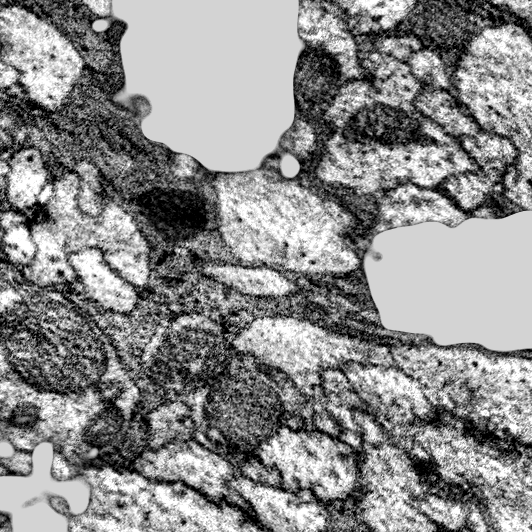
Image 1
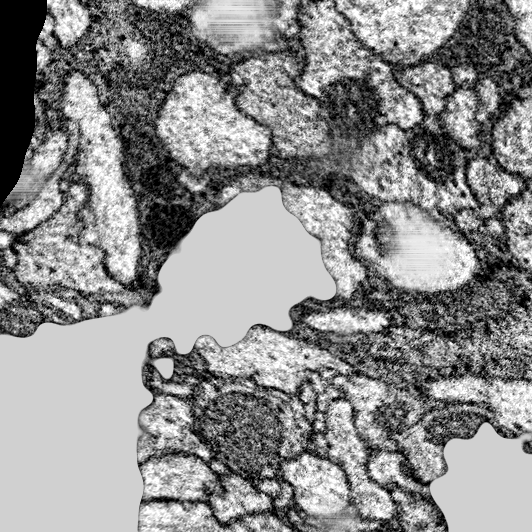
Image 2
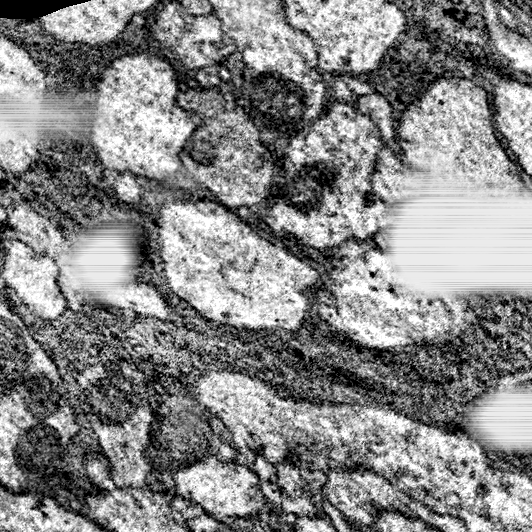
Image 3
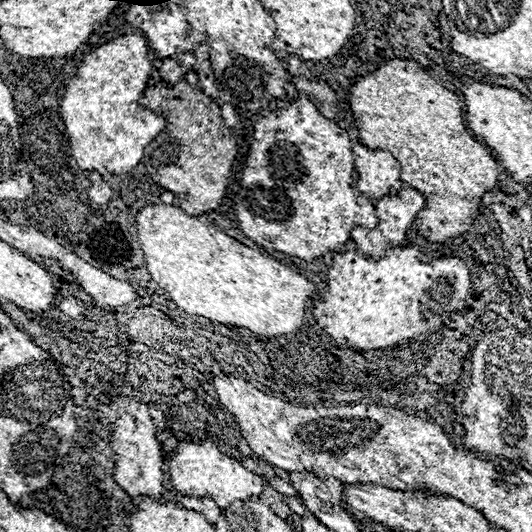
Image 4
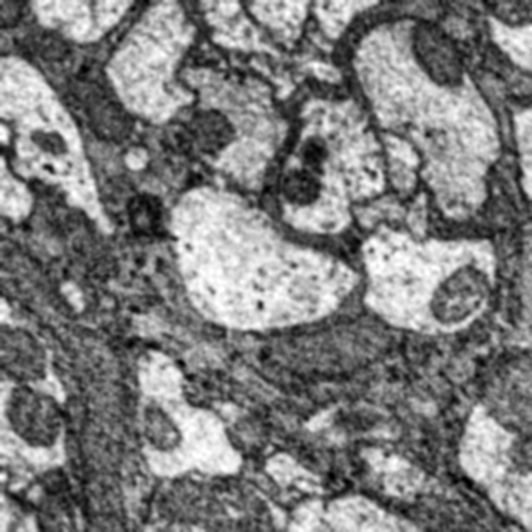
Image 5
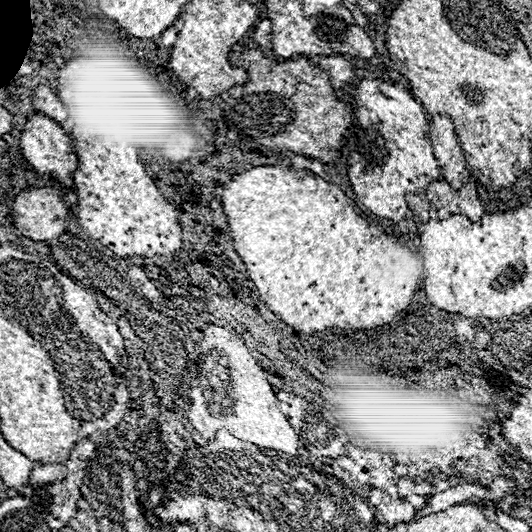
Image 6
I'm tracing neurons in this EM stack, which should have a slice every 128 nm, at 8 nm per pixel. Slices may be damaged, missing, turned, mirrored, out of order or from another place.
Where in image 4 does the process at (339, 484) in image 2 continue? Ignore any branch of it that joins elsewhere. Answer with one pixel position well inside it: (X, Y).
(198, 467)

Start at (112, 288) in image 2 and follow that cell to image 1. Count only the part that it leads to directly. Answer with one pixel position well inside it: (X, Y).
(60, 228)

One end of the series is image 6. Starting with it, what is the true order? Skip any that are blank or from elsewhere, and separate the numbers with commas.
6, 5, 4, 3, 1, 2

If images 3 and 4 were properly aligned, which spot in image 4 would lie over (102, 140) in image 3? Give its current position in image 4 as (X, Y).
(72, 149)

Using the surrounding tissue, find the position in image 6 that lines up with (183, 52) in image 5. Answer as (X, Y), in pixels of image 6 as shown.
(232, 40)

